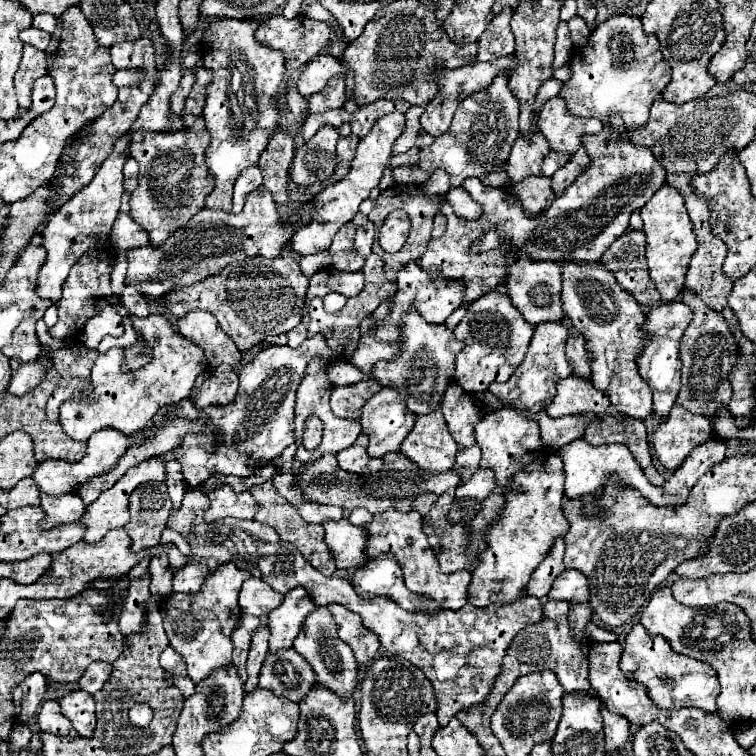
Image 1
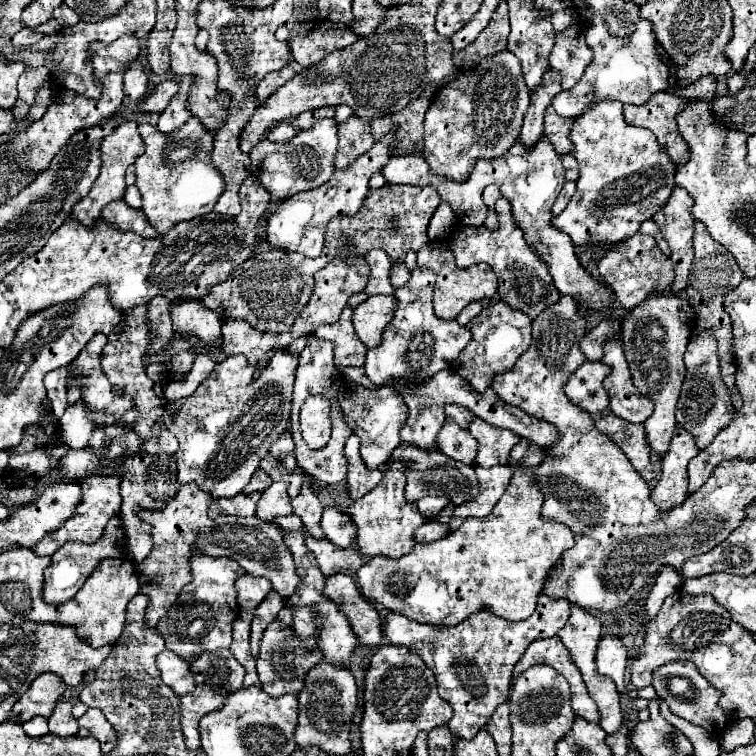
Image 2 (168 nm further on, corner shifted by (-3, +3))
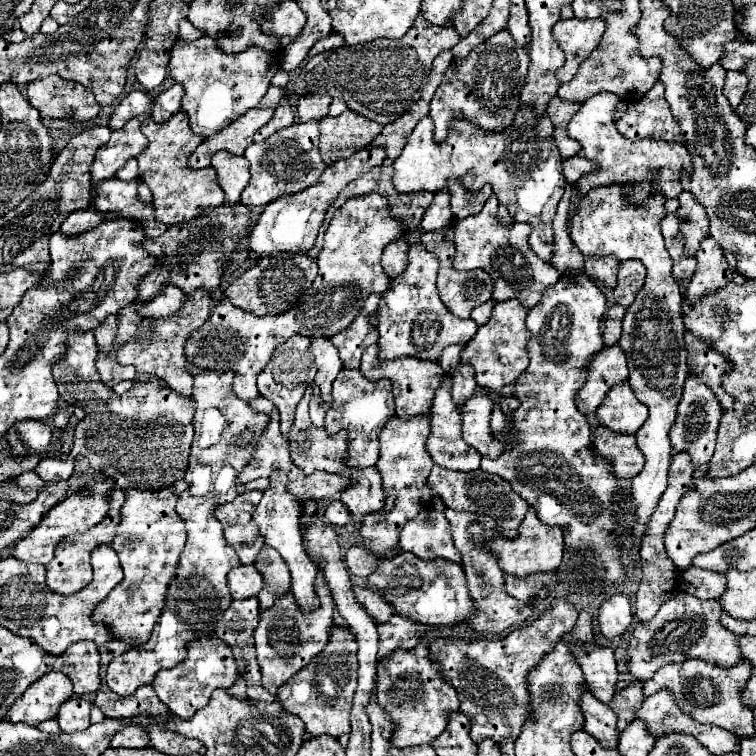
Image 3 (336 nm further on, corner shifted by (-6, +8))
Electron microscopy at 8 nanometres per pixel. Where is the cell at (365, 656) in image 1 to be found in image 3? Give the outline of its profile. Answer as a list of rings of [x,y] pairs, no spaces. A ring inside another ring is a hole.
[[[353,586],[353,592],[355,592],[357,602],[363,604],[377,622],[385,622],[393,614],[393,608],[375,590],[367,586]]]

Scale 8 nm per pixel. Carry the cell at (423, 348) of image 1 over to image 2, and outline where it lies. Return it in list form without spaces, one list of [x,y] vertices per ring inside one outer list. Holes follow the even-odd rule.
[[[414,269],[408,283],[398,287],[394,297],[398,297],[398,307],[392,321],[386,325],[382,345],[370,349],[366,355],[366,375],[374,385],[388,385],[390,381],[402,381],[404,385],[416,387],[430,379],[424,371],[448,369],[468,345],[470,333],[456,321],[438,319],[432,311],[432,289],[436,277],[428,269]]]

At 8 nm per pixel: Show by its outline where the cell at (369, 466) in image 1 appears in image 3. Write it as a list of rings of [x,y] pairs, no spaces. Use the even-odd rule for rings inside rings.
[[[375,468],[353,470],[351,476],[359,476],[359,484],[341,494],[341,502],[347,504],[353,514],[353,524],[359,524],[363,516],[371,512],[379,512],[385,504],[385,492],[381,488],[379,472]]]

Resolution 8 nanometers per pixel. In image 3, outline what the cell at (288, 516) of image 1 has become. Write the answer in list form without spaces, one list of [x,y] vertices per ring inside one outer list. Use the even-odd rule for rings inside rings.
[[[353,546],[353,548],[349,548],[345,562],[347,562],[347,568],[349,568],[351,574],[355,574],[359,578],[367,578],[371,572],[375,572],[381,558],[375,556],[365,546]]]

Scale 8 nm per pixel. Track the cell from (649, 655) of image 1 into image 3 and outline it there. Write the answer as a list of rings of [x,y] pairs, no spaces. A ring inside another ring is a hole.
[[[691,658],[679,664],[667,664],[667,668],[659,668],[659,672],[655,672],[655,676],[645,682],[643,690],[645,690],[645,696],[649,696],[665,688],[673,692],[679,708],[683,708],[701,724],[715,724],[741,738],[749,738],[749,736],[755,736],[753,708],[743,704],[741,692],[745,690],[747,680],[751,678],[751,668],[753,666],[749,660],[741,660],[727,670],[723,666]]]

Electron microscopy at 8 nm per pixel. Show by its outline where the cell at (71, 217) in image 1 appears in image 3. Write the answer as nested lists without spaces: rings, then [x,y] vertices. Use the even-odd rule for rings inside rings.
[[[131,118],[125,128],[115,130],[111,134],[111,140],[97,150],[95,160],[91,164],[91,182],[93,188],[107,180],[113,178],[115,172],[129,160],[135,158],[143,148],[147,146],[147,138],[141,132],[141,122],[137,118]]]

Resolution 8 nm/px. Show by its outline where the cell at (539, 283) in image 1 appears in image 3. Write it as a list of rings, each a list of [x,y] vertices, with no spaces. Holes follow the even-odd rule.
[[[492,194],[479,214],[457,220],[453,224],[455,248],[457,248],[453,264],[457,270],[483,268],[485,272],[491,274],[491,278],[495,272],[493,300],[503,302],[509,298],[517,298],[525,308],[533,308],[541,300],[543,290],[559,280],[559,272],[529,248],[527,238],[531,234],[531,226],[525,222],[515,222],[513,226],[501,226],[501,222],[497,220],[497,209],[497,197]]]

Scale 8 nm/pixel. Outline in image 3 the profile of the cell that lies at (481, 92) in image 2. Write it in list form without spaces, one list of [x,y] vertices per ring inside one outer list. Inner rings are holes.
[[[507,30],[497,32],[463,60],[453,60],[431,100],[431,118],[435,122],[435,140],[443,140],[453,118],[463,116],[479,124],[485,132],[505,130],[521,106],[519,94],[527,78],[529,54],[517,46]]]

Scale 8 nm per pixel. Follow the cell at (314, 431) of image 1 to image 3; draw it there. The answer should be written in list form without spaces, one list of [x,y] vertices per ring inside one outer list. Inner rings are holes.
[[[343,368],[333,382],[333,398],[335,402],[331,408],[327,408],[327,414],[325,414],[325,428],[329,434],[347,430],[349,450],[343,460],[345,466],[349,468],[375,466],[379,460],[379,438],[377,436],[383,430],[383,424],[387,424],[387,420],[395,414],[391,382],[387,378],[369,382],[359,370]]]

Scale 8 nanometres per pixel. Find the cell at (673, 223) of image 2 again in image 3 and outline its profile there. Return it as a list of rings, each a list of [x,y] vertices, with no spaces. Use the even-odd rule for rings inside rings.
[[[683,192],[679,196],[681,208],[677,210],[677,218],[681,222],[681,234],[685,238],[685,248],[687,254],[695,254],[699,250],[699,244],[703,242],[705,236],[709,236],[709,220],[703,208],[693,200],[689,192]]]

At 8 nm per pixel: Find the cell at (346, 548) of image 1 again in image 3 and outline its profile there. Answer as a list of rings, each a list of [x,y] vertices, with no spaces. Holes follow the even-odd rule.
[[[335,500],[335,502],[331,502],[329,508],[325,510],[325,518],[327,518],[329,524],[333,524],[333,526],[343,526],[343,524],[347,524],[347,520],[349,520],[349,510],[347,510],[347,506],[345,506],[341,500]]]

